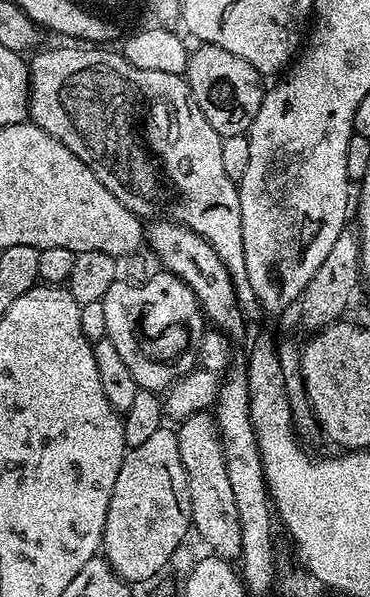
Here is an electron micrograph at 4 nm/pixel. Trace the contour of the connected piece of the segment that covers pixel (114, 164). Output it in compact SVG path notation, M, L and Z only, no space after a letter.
M87 44L63 45L67 46L55 46L52 50L40 49L30 55L30 121L40 126L45 132L49 132L49 136L53 136L61 144L65 144L65 148L69 148L69 152L77 155L95 173L97 180L101 180L101 184L105 184L105 188L109 188L109 192L113 192L113 196L117 196L117 200L121 200L121 204L128 206L134 214L146 216L150 210L160 210L158 212L160 215L197 232L197 236L201 236L217 252L217 256L221 256L235 285L235 295L244 319L264 317L263 305L257 300L257 292L253 292L253 284L249 284L249 272L245 270L245 239L241 236L241 200L238 185L232 184L227 179L224 169L221 168L220 139L216 138L209 124L203 119L199 105L195 103L195 98L189 92L187 85L183 83L182 77L170 70L134 70L121 60L116 51L114 54L111 48L92 48Z

